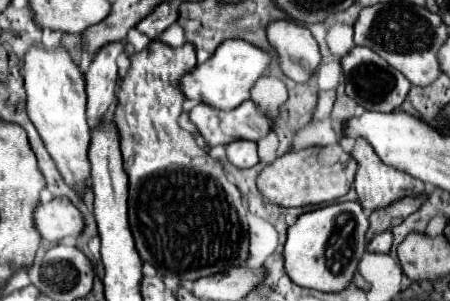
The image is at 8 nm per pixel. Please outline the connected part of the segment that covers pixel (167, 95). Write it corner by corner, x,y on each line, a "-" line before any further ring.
155,39
143,51
133,53
129,61
131,65
119,81
113,119
121,137
123,169
129,175
129,225
141,259
151,261
163,277
175,275
179,279
193,281
245,263
249,257
249,225
243,197
225,177
221,163
211,159
207,151
195,143
195,137
179,127
185,97
177,83
197,65
195,47
191,47
191,43
185,43
183,47
169,47

